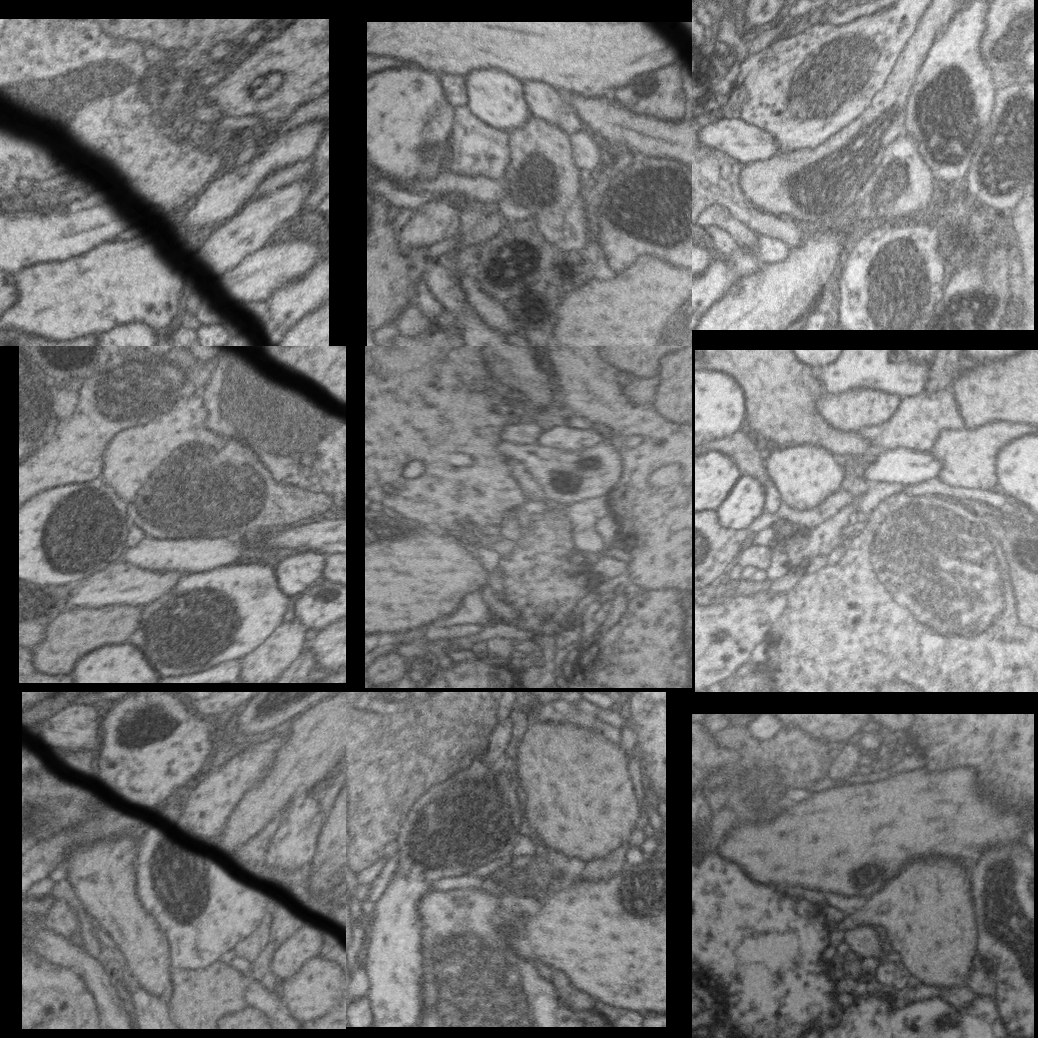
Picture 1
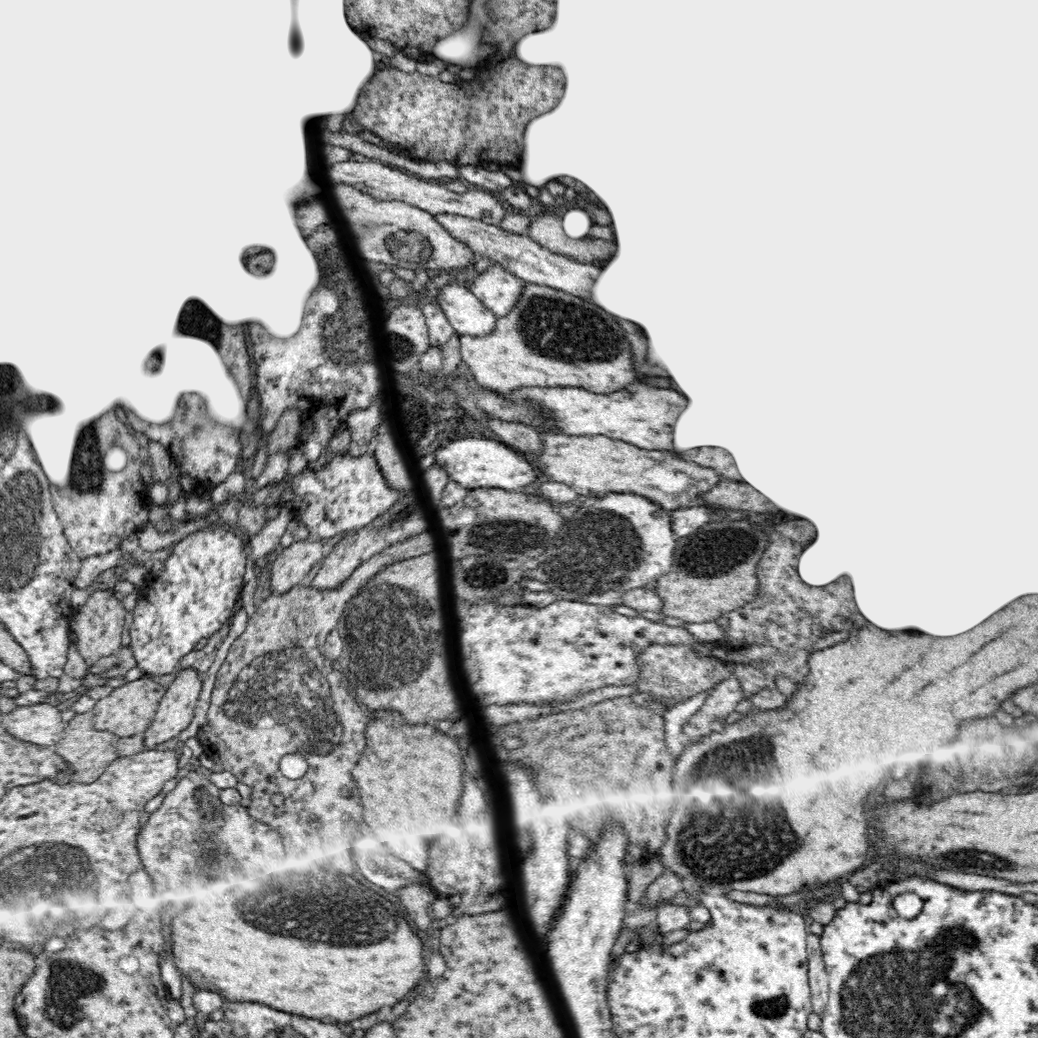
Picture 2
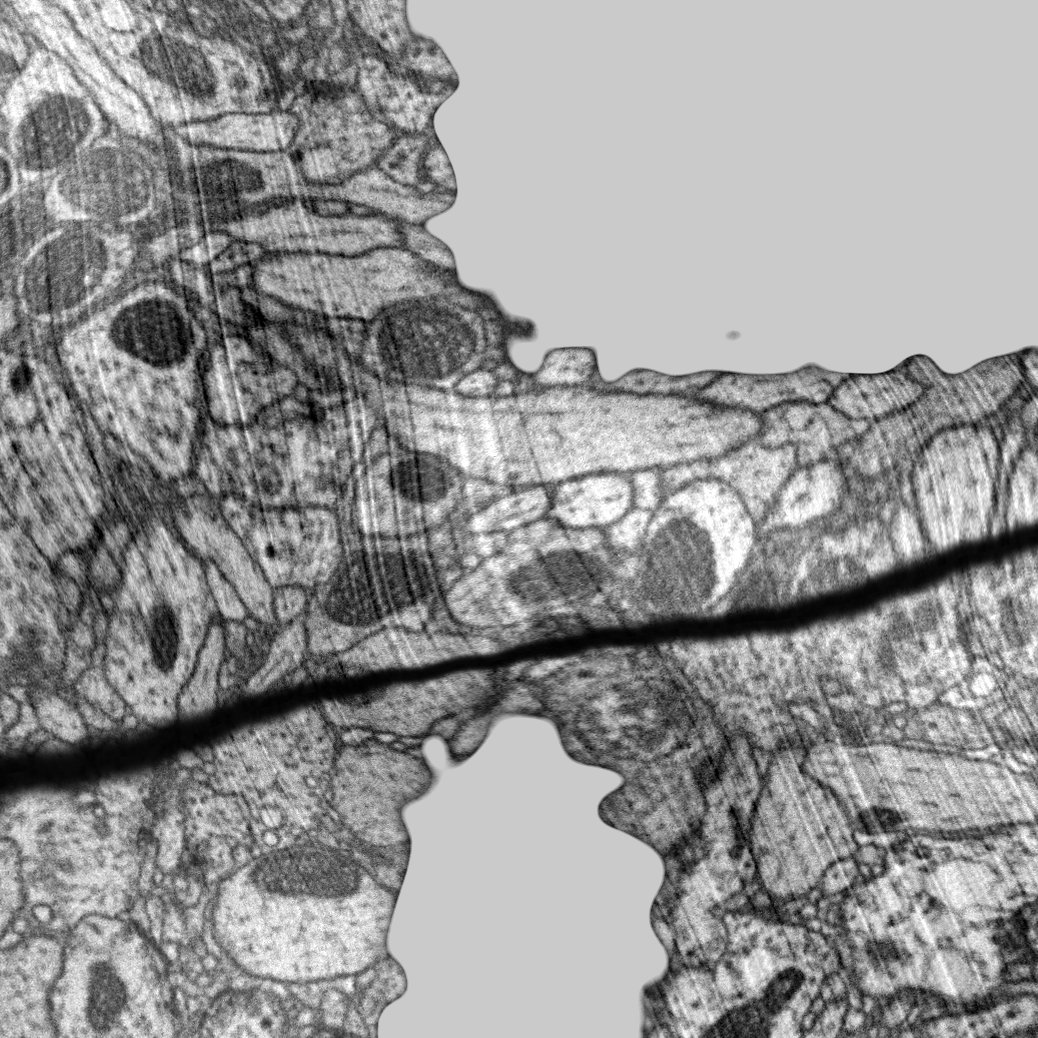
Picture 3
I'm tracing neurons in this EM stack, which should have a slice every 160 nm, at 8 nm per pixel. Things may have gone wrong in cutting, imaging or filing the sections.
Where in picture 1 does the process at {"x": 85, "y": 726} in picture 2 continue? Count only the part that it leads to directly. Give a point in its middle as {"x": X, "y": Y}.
{"x": 687, "y": 381}

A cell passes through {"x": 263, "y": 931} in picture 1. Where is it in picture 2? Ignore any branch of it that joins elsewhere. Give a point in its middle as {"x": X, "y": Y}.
{"x": 100, "y": 626}

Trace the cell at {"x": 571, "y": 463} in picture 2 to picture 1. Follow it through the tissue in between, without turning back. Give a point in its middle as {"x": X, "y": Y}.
{"x": 969, "y": 457}

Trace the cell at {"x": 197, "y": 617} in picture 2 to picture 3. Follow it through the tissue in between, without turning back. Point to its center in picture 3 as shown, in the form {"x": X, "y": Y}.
{"x": 161, "y": 634}

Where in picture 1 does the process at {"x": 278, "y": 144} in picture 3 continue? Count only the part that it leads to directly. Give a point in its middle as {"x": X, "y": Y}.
{"x": 746, "y": 144}

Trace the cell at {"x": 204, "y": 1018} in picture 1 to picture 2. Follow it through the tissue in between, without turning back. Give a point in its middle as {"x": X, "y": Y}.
{"x": 128, "y": 712}

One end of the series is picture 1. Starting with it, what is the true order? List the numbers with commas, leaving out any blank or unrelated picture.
1, 3, 2

